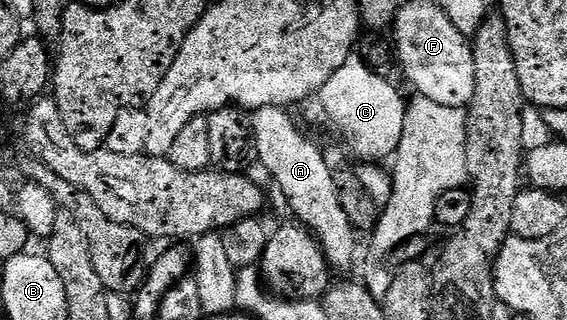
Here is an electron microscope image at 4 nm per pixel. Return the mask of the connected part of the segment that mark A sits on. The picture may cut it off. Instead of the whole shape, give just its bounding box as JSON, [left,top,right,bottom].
[251,105,358,270]

